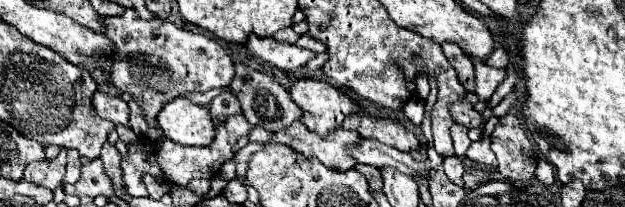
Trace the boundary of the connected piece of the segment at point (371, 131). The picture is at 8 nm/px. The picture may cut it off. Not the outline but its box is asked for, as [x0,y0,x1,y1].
[342,114,420,152]

